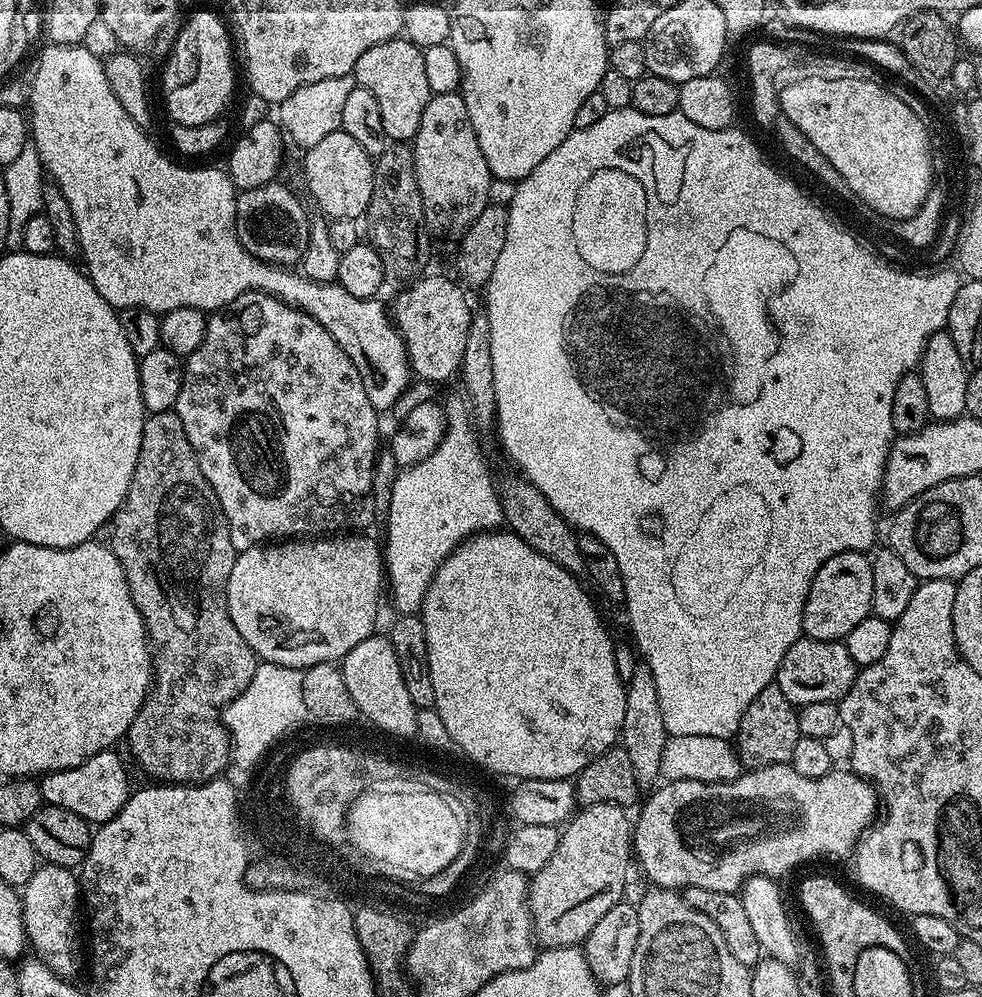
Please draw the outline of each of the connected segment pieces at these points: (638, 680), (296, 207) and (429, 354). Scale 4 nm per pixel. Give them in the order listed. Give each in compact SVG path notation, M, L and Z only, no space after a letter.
M638 662L634 666L634 678L627 680L624 693L626 714L622 718L620 740L626 754L630 754L641 793L648 794L661 783L662 750L666 750L669 738L666 722L662 722L662 706L658 706L658 686L654 686L654 674L650 674L648 664Z
M281 182L258 186L254 190L240 192L236 198L236 233L254 258L268 264L281 266L299 265L308 245L310 215L304 204Z
M425 274L405 287L390 304L392 323L400 331L402 342L408 351L408 365L417 377L440 384L455 377L460 370L462 354L466 354L466 334L470 334L470 322L474 309L468 305L469 293L455 279Z

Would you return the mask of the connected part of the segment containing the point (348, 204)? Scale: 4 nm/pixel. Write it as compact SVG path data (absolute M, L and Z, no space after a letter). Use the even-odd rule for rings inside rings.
M339 131L322 138L322 142L303 153L304 184L312 200L321 208L329 221L359 221L370 206L370 194L374 190L374 160L350 138L350 134Z

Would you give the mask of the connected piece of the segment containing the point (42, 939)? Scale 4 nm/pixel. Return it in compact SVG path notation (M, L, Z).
M53 864L40 865L22 890L24 928L29 943L37 951L37 957L64 979L73 979L82 964L80 895L79 879L75 871Z

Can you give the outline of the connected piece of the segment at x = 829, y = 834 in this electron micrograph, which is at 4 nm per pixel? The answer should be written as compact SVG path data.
M791 763L786 764L771 764L770 766L766 766L765 768L754 768L751 770L741 771L741 774L737 780L727 780L725 784L722 782L714 782L713 784L707 784L706 782L694 782L693 780L670 780L664 783L661 783L659 787L655 789L647 797L648 800L644 805L641 803L639 805L640 808L640 817L635 817L634 827L632 829L632 851L634 853L635 863L638 865L640 863L640 868L645 872L646 875L652 879L651 883L658 888L670 888L673 890L683 890L685 888L689 888L690 886L702 886L702 890L722 890L723 892L735 892L739 893L740 889L744 887L744 884L750 879L751 876L770 876L773 878L780 878L780 875L783 872L788 872L791 868L796 868L799 864L804 864L807 860L812 860L815 856L848 856L851 857L853 855L854 849L857 844L860 842L860 837L864 835L865 832L868 831L869 828L872 827L874 821L878 816L878 797L876 794L875 788L872 787L868 781L863 780L860 776L857 776L855 772L851 770L845 770L845 772L839 772L839 770L833 770L831 772L827 772L822 778L802 778L802 774L798 774L798 770L794 770L792 768Z

